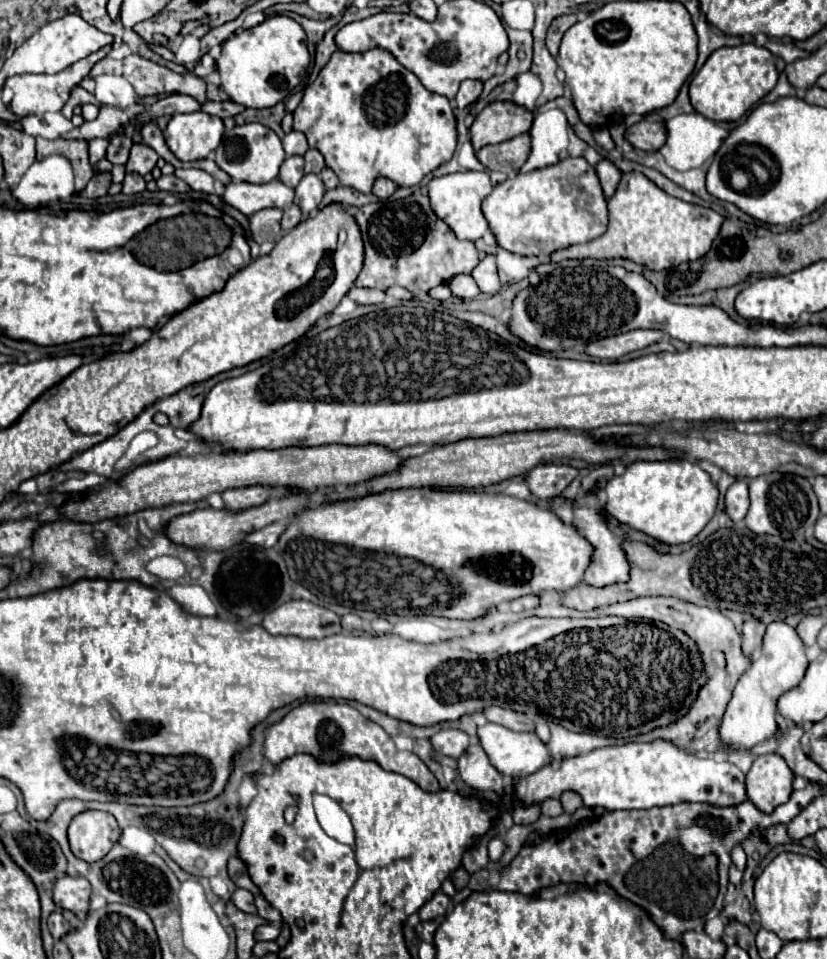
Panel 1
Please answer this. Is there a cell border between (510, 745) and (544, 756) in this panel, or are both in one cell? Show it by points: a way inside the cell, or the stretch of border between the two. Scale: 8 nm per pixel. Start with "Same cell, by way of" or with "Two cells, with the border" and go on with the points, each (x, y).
Same cell, by way of (520, 755)

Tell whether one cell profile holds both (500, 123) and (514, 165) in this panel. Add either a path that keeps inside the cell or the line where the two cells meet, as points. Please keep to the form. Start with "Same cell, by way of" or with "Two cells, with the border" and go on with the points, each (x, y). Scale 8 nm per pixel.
Two cells, with the border (476, 152), (486, 147), (486, 145), (497, 145), (498, 143), (508, 141), (508, 139), (518, 137), (518, 135), (522, 135), (522, 133), (529, 132)

